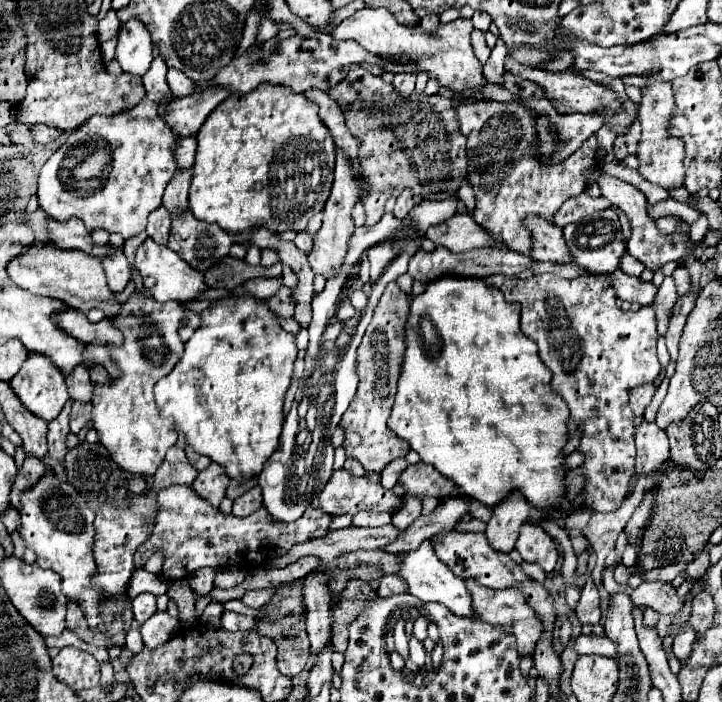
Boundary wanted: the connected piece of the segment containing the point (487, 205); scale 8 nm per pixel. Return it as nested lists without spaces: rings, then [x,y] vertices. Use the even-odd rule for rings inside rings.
[[[460,102],[454,106],[460,122],[460,132],[468,144],[468,174],[466,180],[474,190],[476,208],[474,220],[502,240],[510,250],[530,256],[532,236],[524,226],[528,214],[536,214],[546,222],[554,220],[558,208],[572,196],[586,190],[586,174],[598,164],[598,138],[592,134],[584,144],[566,160],[550,164],[536,152],[536,118],[538,114],[524,104],[486,102]]]

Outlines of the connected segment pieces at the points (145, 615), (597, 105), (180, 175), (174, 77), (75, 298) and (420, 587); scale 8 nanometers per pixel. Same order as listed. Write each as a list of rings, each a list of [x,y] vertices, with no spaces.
[[[140,594],[132,600],[134,608],[134,622],[140,626],[156,612],[156,596],[154,594]]]
[[[506,60],[506,70],[512,72],[512,74],[516,74],[516,76],[520,76],[520,78],[532,80],[532,82],[536,82],[538,86],[542,86],[542,88],[546,90],[546,94],[548,94],[550,100],[560,102],[560,104],[558,104],[558,112],[562,112],[562,114],[572,114],[572,112],[594,112],[594,110],[606,108],[606,112],[604,112],[606,120],[608,120],[612,114],[616,114],[616,120],[614,120],[614,132],[616,132],[616,134],[626,134],[628,128],[630,128],[632,122],[634,122],[632,118],[628,118],[628,116],[622,112],[622,102],[620,102],[618,94],[612,92],[612,90],[602,88],[600,84],[596,84],[596,82],[592,82],[592,80],[586,80],[586,78],[574,76],[574,74],[546,74],[546,70],[522,66],[522,64],[514,62],[514,60]]]
[[[178,168],[174,172],[174,178],[168,182],[162,198],[162,206],[168,212],[174,212],[178,208],[188,208],[190,178],[192,178],[192,168]]]
[[[170,68],[170,70],[168,70],[168,86],[170,86],[172,94],[180,98],[180,96],[192,94],[192,90],[196,88],[196,82],[190,80],[186,74],[182,74],[182,70]]]
[[[32,244],[26,254],[20,254],[18,258],[14,258],[14,262],[10,262],[6,272],[10,274],[16,286],[30,290],[38,296],[62,300],[64,304],[74,306],[82,312],[100,308],[104,310],[106,318],[114,318],[114,314],[120,312],[120,304],[112,298],[112,292],[106,286],[106,276],[100,258],[90,258],[90,254],[82,254],[82,250],[60,250],[52,244],[42,244],[38,248]]]
[[[422,542],[416,550],[408,550],[406,554],[394,554],[398,558],[398,578],[408,582],[408,592],[422,602],[440,602],[450,612],[458,616],[474,616],[470,608],[470,594],[462,582],[462,578],[450,574],[450,568],[444,562],[438,562],[438,556],[434,554],[434,548],[428,542]]]

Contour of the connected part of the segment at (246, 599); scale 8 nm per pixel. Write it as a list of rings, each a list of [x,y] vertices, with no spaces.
[[[248,590],[248,592],[244,592],[244,596],[240,600],[250,608],[260,608],[262,604],[266,604],[272,598],[272,594],[274,594],[274,590]]]

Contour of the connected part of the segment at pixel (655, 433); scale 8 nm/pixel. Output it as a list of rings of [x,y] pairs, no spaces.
[[[642,422],[636,430],[636,474],[650,474],[662,470],[670,462],[668,436],[656,422]]]

